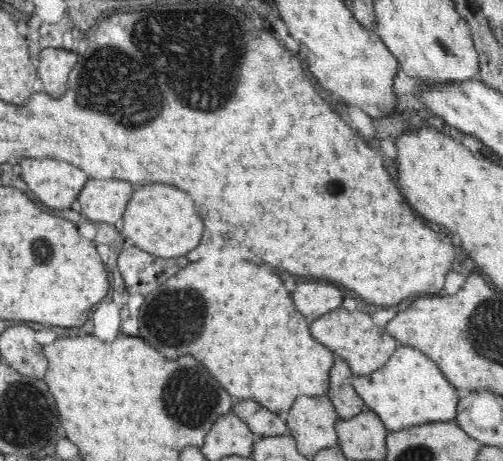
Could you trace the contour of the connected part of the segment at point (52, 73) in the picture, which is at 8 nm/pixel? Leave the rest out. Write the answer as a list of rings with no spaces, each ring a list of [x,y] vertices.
[[[45,48],[38,56],[36,67],[38,79],[42,81],[42,91],[51,98],[59,98],[67,87],[69,74],[78,61],[76,51],[65,48]]]

